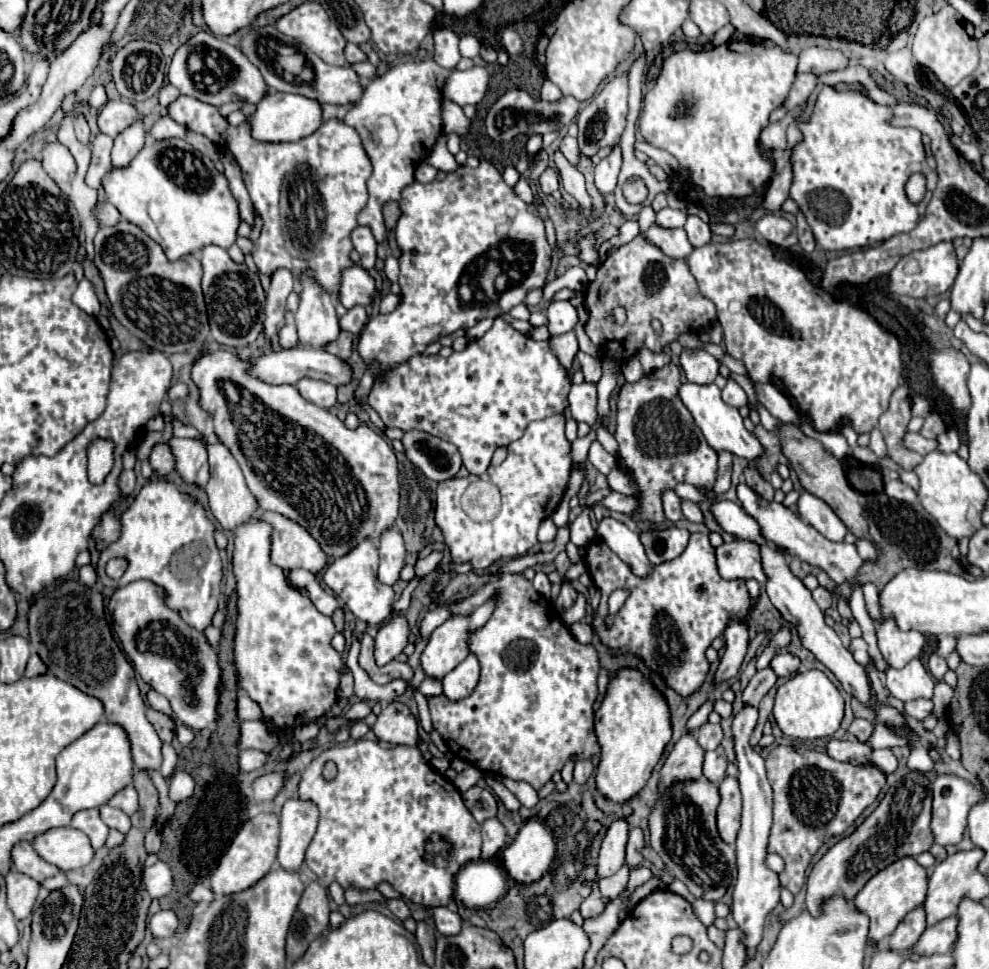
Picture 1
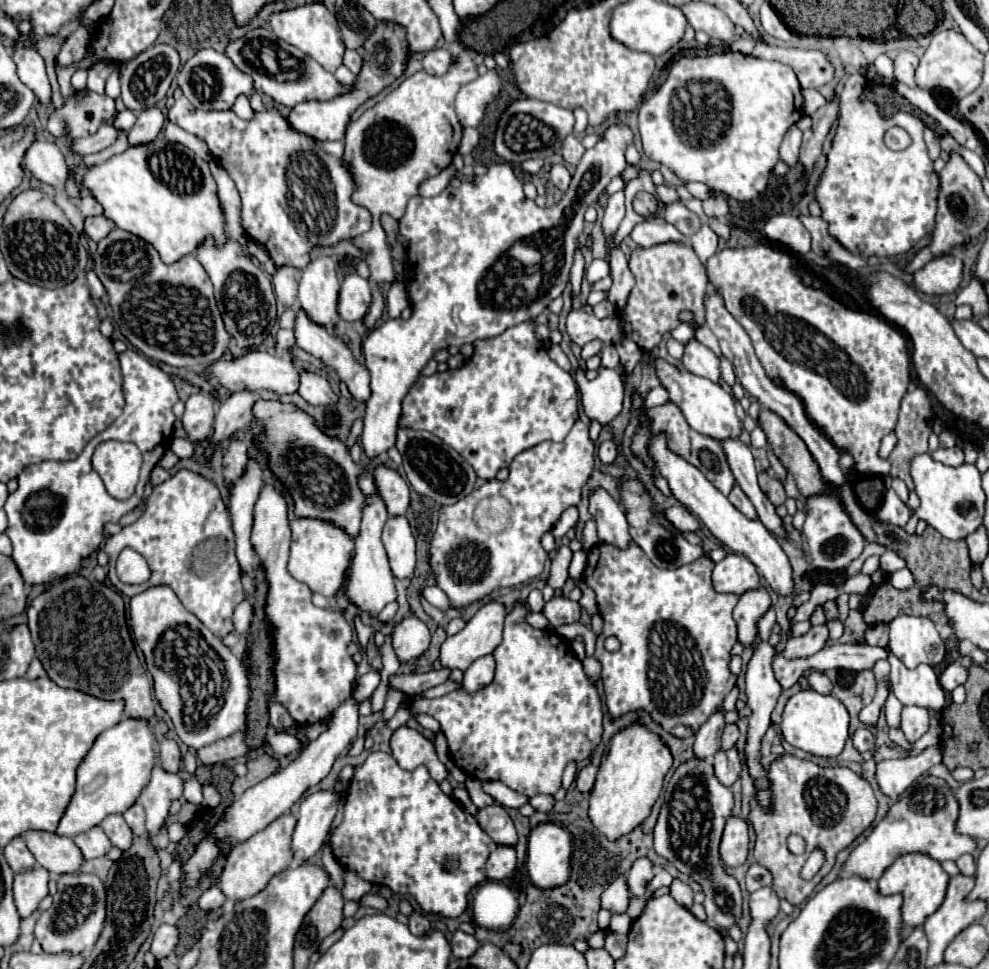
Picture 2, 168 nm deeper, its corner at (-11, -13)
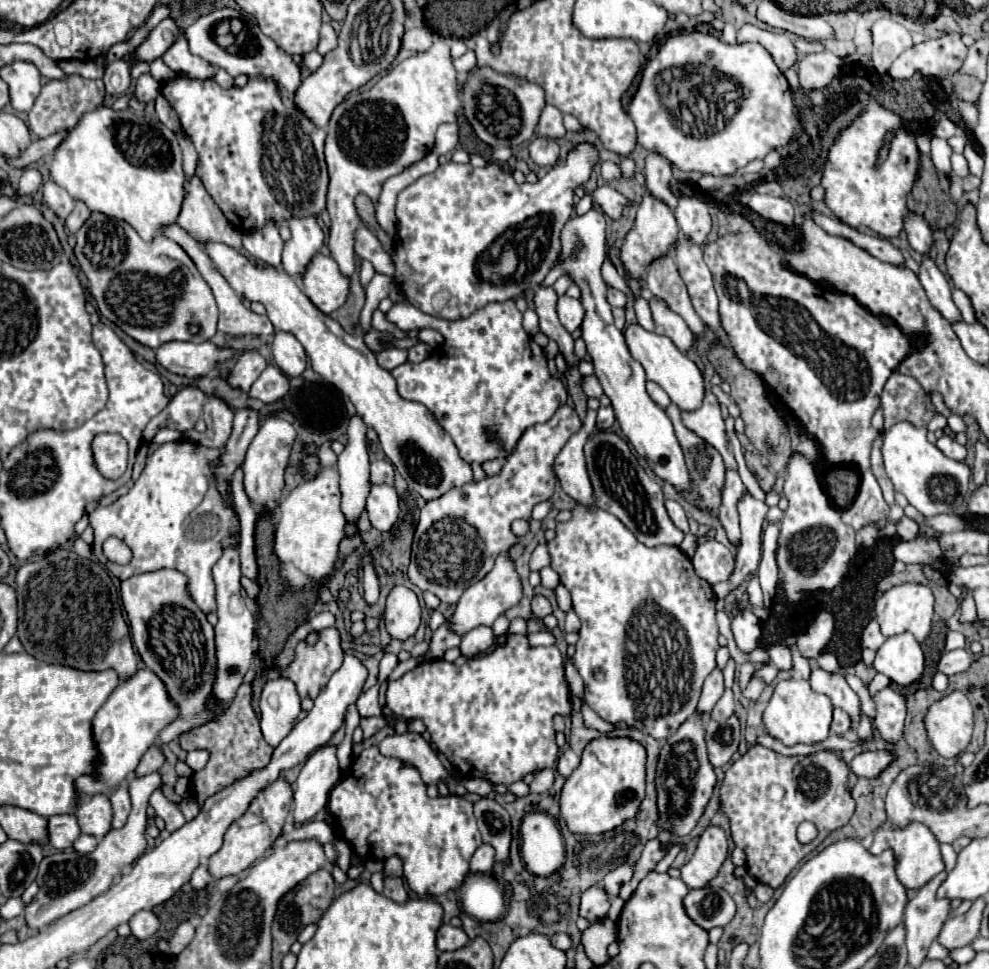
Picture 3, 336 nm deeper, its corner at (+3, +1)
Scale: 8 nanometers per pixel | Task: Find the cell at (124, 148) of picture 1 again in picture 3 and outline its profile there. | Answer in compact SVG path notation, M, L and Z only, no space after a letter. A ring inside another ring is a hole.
M141 74L135 84L135 100L139 102L151 102L155 96L159 96L161 84L153 80L151 74Z

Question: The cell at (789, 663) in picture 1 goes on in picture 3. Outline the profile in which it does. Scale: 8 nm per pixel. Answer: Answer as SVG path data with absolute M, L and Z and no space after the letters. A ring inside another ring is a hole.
M813 668L811 670L811 688L819 694L825 694L831 698L833 706L839 706L843 708L853 722L859 722L859 698L857 694L849 688L847 680L839 674L831 674L831 672L825 672L821 668Z

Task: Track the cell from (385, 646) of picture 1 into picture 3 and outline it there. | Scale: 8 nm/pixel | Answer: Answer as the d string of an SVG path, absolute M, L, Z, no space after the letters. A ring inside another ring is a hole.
M395 586L387 596L383 622L393 640L403 642L411 638L421 622L421 608L415 592L411 592L405 586Z

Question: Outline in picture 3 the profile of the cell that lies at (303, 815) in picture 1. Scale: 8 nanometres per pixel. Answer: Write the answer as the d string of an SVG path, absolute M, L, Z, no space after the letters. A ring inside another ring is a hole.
M323 746L313 752L293 784L293 820L295 824L309 822L327 806L329 792L339 780L339 762L335 746Z

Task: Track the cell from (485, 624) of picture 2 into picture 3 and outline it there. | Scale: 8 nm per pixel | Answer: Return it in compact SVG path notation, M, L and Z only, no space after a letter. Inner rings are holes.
M501 554L495 560L493 570L479 580L477 584L469 586L463 596L457 602L457 608L453 612L453 616L449 618L449 630L455 632L457 636L465 636L467 632L471 632L477 626L491 626L497 616L501 616L503 612L507 612L511 606L515 606L521 600L521 584L519 584L519 576L515 572L513 562L509 560L507 554Z

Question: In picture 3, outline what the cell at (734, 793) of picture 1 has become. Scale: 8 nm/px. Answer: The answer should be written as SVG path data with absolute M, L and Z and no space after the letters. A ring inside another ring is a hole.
M709 826L697 844L693 858L681 868L681 880L687 888L703 888L717 874L727 858L727 836L721 826Z

